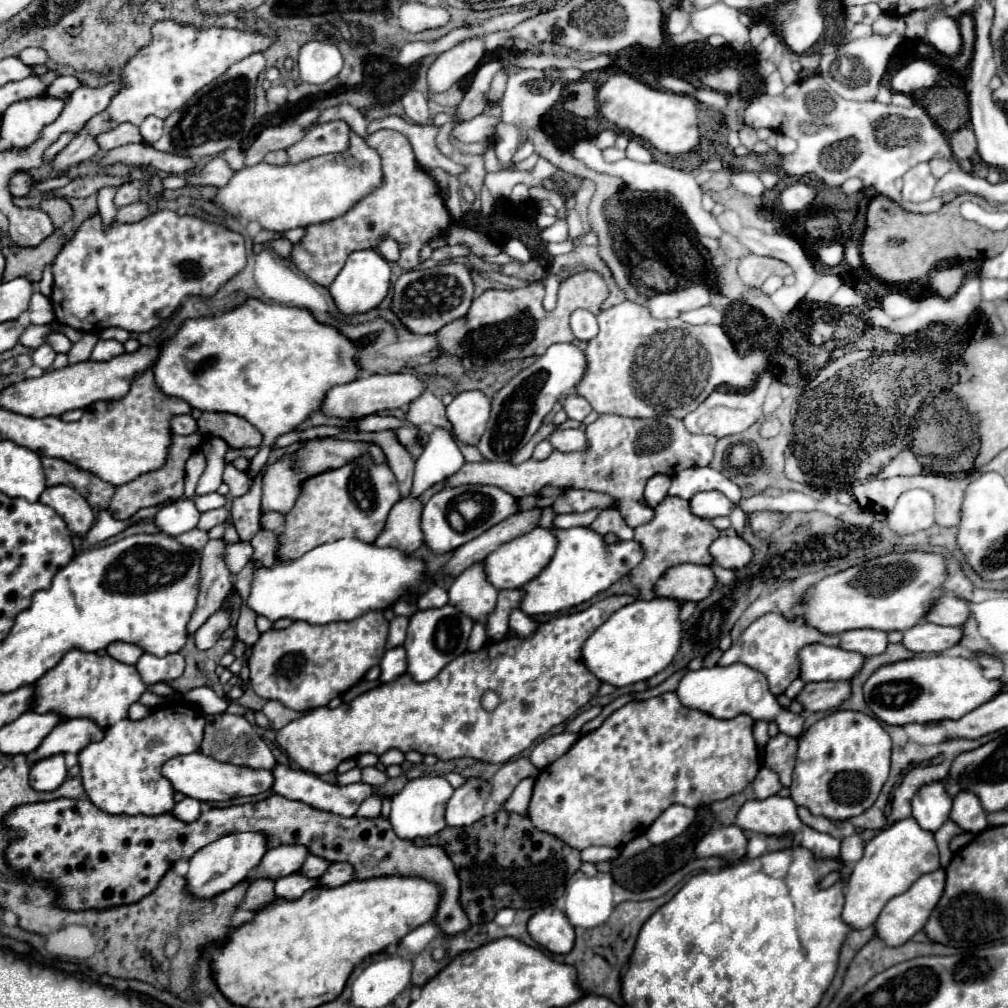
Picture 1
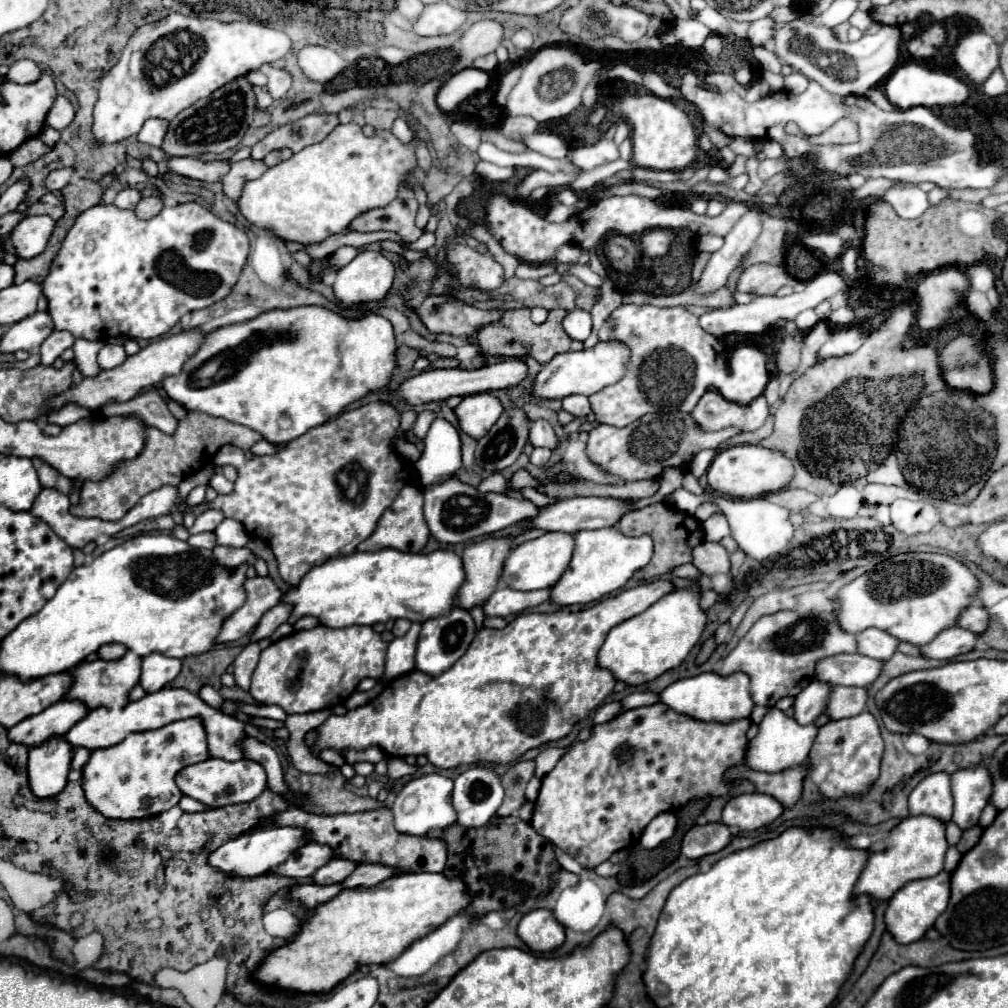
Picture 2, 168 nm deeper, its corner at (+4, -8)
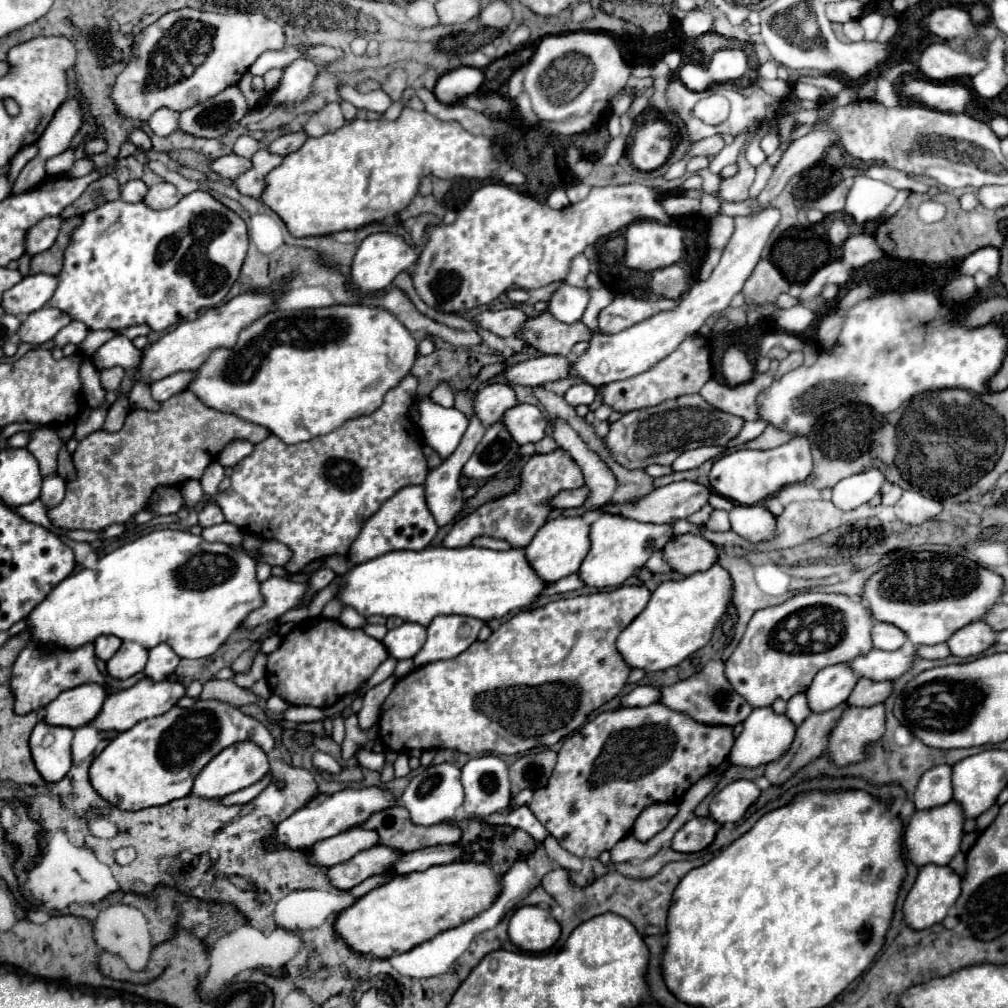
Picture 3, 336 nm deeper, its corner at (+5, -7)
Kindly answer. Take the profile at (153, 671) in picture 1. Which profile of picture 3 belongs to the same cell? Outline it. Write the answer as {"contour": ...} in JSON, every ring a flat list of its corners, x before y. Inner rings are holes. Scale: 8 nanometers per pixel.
{"contour":[[157,644,155,648,149,650,149,660,145,666,145,676,149,676,155,682,165,680,169,674,175,672,179,664,179,656,173,652,169,644]]}

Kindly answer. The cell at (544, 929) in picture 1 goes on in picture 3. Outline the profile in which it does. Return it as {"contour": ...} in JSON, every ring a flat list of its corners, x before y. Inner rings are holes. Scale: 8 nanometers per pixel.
{"contour":[[521,906,509,920,509,940,523,952,545,952,561,934,557,920,539,906]]}

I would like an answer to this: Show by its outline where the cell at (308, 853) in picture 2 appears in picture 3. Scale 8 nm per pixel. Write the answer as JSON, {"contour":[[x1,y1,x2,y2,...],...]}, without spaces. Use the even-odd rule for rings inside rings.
{"contour":[[351,828,349,832,337,834,333,838,317,842,311,852,311,862,319,866,337,866,351,860,357,852,369,850,379,844,379,836,373,830,365,828]]}

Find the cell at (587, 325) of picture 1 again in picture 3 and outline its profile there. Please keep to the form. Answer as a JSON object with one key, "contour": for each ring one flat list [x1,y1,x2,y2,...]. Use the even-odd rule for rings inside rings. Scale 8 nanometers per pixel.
{"contour":[[561,282,559,288,551,294,547,302,547,312,551,312,557,320,573,324,579,322,587,304,589,304,589,290,577,288,567,282]]}

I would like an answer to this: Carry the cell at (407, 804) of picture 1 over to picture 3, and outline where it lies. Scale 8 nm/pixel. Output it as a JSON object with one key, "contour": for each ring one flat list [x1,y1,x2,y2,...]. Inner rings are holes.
{"contour":[[443,762,437,766,425,766,419,770,417,776,413,776,411,784,399,798,401,804,409,810,411,820,421,826,433,826,439,822,453,820,455,810,463,804,463,786,461,786,461,768,451,762]]}

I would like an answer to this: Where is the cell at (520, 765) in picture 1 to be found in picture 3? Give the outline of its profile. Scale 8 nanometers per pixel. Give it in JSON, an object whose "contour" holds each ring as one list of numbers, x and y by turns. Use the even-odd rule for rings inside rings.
{"contour":[[541,750,535,754,519,756,509,768,511,794,517,794,519,790,525,788,533,788,533,790,543,788,553,774,555,762,557,762,557,754,553,750]]}

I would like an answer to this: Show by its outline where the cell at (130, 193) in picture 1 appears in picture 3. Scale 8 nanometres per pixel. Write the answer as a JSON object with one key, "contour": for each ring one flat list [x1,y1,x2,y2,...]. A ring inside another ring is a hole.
{"contour":[[131,180,125,186,121,186,121,200,125,202,141,202,147,194,147,186,143,180]]}

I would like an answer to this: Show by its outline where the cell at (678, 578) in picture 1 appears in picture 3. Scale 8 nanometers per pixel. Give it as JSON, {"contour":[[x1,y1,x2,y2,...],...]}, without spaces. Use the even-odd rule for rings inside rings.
{"contour":[[619,586,619,588,609,590,609,592,595,592,595,594,575,596,575,598,563,598,563,600,549,602,541,608,523,610,523,612,515,614,509,622,503,622,499,626,499,630,495,630,489,636,487,642,473,642,461,656,457,656,453,660,439,660,439,662,433,662,433,664,425,664,421,668,415,668,405,678,401,678,395,684,393,692,387,696,387,700,381,708,381,716,379,716,381,734,379,734,379,738,383,740,385,748,395,750,395,752,409,752,413,748,419,748,419,750,455,748,455,750,461,750,461,752,467,752,467,754,471,754,471,752,473,754,487,754,487,752,519,754,519,752,527,752,531,748,557,744,561,738,573,734,573,730,577,730,593,710,597,710,599,706,603,706,605,702,615,698,623,690,623,686,627,684,627,676,631,672,631,666,623,660,615,642,617,642,617,636,645,610,645,606,649,602,649,596,651,596,651,592,645,586]]}

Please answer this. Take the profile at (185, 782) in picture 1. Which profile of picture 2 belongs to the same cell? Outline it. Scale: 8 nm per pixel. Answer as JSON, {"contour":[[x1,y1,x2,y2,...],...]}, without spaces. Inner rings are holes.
{"contour":[[206,759,196,765,184,767,176,775,176,785,182,791,182,795,188,795,196,801,200,801,206,807,224,807,234,803,246,803,256,799,266,789,266,773,262,765,242,759,242,761,224,761,224,759]]}

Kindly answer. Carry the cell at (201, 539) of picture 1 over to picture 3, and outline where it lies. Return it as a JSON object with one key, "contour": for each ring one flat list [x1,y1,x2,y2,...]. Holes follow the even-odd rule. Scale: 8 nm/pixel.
{"contour":[[229,522,203,528,201,536,209,542,223,542,229,546,241,546,243,544,243,530,237,528,235,524,229,524]]}

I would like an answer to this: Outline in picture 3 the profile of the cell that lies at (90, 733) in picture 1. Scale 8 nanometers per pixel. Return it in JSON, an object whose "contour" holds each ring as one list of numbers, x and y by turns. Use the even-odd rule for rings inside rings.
{"contour":[[143,678,139,680,135,686,127,688,127,690,119,690,107,696,101,714,91,722,91,726,95,726,97,730,129,730,133,728,137,722,143,722,147,718,165,714,169,708,175,706,175,702,185,694,185,688,181,682,169,682,169,680,161,680,161,682,153,682,151,678]]}

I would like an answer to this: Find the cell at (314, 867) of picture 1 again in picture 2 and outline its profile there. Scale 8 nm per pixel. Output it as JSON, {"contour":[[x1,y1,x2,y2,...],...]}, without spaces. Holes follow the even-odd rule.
{"contour":[[330,859,326,865,322,865,314,875,314,883,318,885,332,885,332,883,342,883,352,871,354,871,356,863,352,861,338,861,338,859]]}

